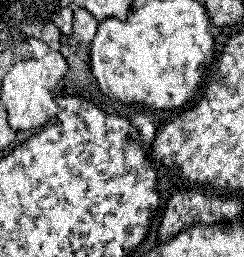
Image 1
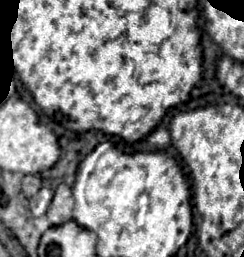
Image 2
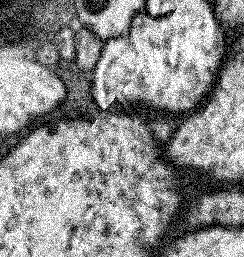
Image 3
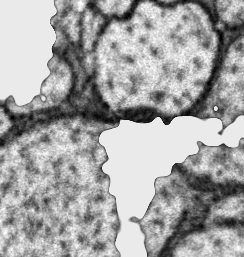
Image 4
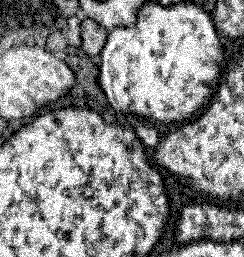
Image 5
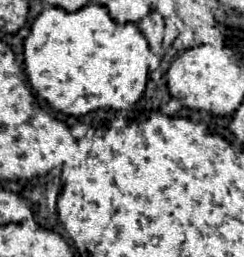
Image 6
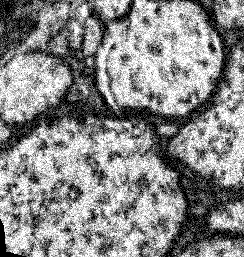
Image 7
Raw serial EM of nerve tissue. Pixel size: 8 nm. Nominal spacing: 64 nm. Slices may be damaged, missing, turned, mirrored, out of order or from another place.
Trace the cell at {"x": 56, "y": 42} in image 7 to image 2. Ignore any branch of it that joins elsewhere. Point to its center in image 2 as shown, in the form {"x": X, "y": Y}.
{"x": 32, "y": 184}

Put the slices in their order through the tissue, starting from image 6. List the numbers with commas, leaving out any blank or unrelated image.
6, 4, 7, 2, 3, 5, 1

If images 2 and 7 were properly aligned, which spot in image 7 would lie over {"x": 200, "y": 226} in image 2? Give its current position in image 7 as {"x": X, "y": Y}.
{"x": 231, "y": 63}

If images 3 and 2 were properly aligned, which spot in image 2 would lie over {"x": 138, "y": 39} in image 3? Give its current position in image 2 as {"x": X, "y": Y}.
{"x": 108, "y": 231}

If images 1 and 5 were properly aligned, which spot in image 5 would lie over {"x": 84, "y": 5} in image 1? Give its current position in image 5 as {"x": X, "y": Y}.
{"x": 92, "y": 17}

